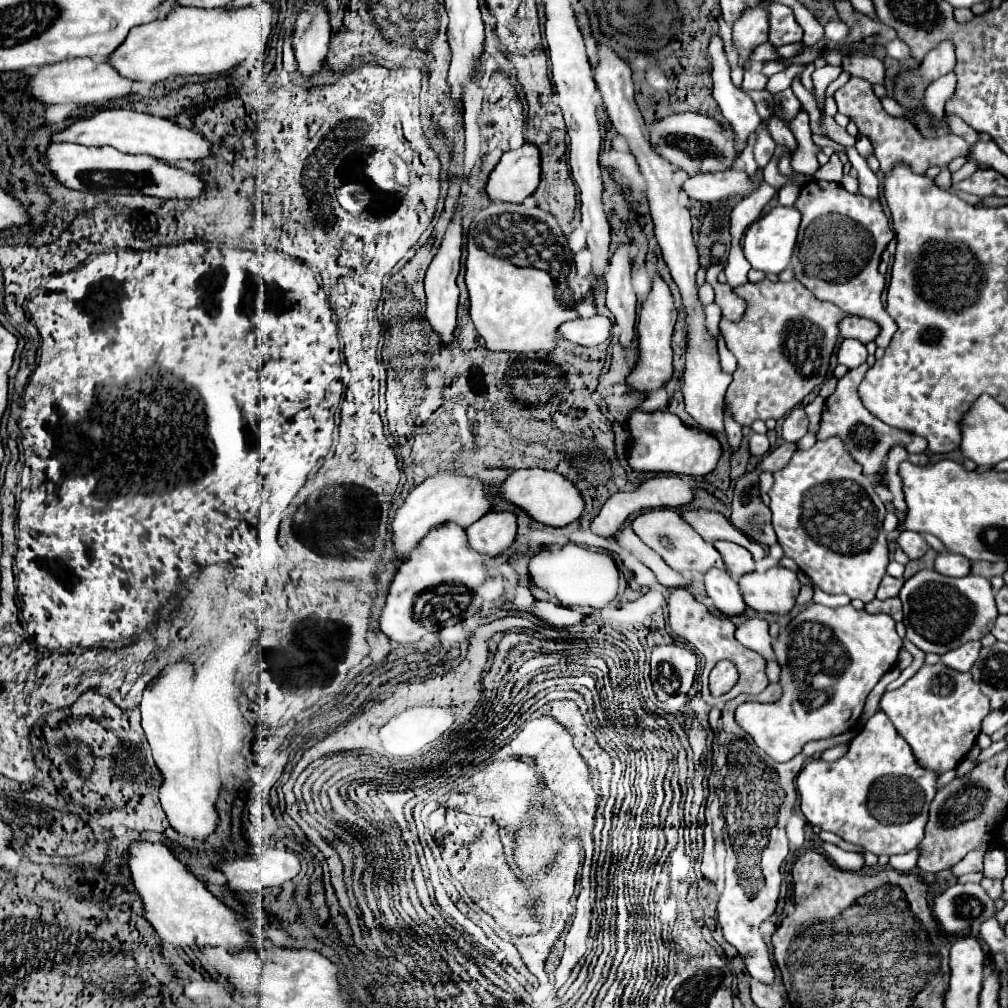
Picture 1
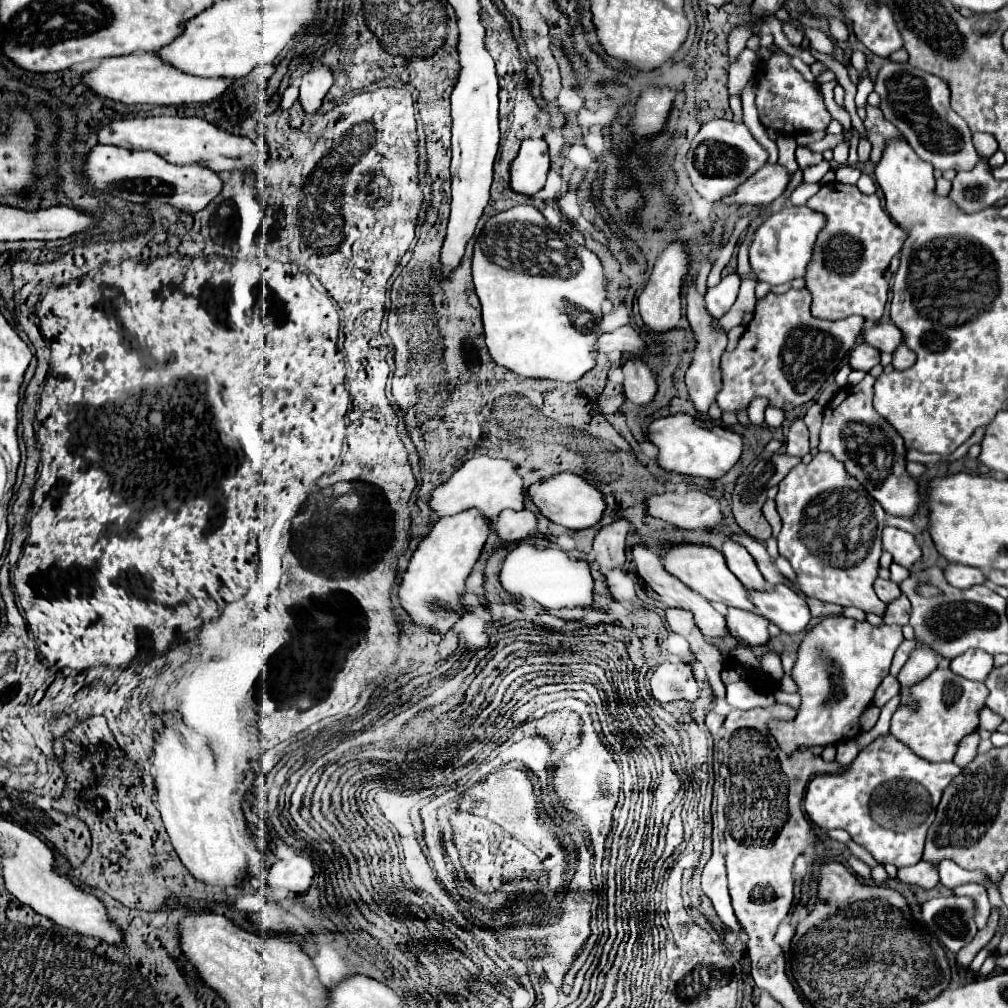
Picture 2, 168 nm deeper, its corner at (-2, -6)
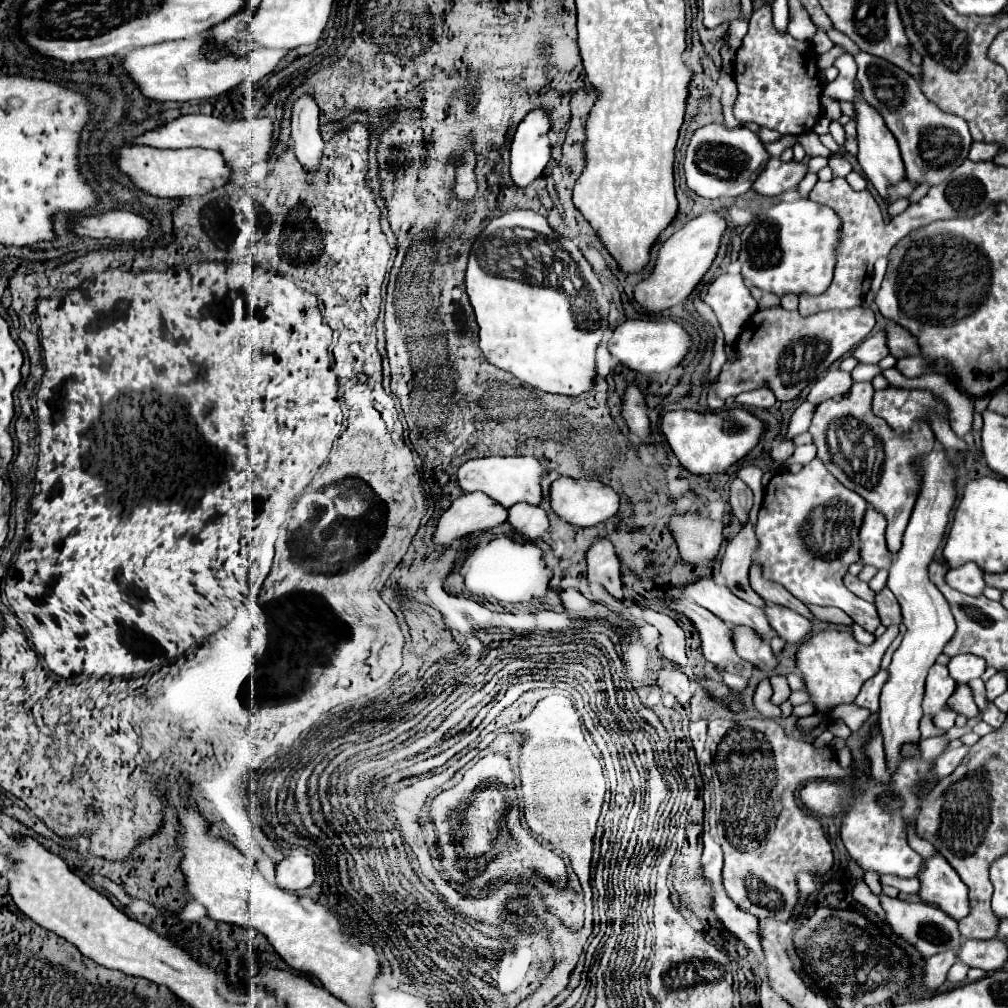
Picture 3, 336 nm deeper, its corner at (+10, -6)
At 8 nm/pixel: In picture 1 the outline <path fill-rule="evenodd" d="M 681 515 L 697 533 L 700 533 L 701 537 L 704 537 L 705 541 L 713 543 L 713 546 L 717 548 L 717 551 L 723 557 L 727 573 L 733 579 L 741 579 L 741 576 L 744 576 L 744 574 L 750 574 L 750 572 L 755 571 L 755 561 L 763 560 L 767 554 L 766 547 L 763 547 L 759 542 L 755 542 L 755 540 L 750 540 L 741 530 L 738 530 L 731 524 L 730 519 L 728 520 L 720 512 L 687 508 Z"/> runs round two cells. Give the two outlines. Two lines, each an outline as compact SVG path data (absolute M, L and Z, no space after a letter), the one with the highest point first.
M687 508L681 515L697 533L700 533L701 537L704 537L705 541L712 543L728 541L739 544L753 555L754 561L763 560L767 554L766 547L755 540L750 540L720 512Z
M716 541L713 546L721 553L727 567L727 573L733 579L741 579L744 574L750 574L750 572L755 571L753 555L743 546L728 541Z

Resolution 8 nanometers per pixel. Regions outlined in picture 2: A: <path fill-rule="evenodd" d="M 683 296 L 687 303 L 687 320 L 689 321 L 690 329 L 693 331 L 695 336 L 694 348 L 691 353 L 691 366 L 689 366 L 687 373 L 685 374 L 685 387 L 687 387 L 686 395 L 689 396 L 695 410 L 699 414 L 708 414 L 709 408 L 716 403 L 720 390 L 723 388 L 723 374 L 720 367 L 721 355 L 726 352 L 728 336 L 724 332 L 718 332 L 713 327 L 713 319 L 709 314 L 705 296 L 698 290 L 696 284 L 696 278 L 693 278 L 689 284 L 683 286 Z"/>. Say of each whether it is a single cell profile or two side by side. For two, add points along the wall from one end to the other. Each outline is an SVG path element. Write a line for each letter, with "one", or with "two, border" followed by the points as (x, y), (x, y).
A: one

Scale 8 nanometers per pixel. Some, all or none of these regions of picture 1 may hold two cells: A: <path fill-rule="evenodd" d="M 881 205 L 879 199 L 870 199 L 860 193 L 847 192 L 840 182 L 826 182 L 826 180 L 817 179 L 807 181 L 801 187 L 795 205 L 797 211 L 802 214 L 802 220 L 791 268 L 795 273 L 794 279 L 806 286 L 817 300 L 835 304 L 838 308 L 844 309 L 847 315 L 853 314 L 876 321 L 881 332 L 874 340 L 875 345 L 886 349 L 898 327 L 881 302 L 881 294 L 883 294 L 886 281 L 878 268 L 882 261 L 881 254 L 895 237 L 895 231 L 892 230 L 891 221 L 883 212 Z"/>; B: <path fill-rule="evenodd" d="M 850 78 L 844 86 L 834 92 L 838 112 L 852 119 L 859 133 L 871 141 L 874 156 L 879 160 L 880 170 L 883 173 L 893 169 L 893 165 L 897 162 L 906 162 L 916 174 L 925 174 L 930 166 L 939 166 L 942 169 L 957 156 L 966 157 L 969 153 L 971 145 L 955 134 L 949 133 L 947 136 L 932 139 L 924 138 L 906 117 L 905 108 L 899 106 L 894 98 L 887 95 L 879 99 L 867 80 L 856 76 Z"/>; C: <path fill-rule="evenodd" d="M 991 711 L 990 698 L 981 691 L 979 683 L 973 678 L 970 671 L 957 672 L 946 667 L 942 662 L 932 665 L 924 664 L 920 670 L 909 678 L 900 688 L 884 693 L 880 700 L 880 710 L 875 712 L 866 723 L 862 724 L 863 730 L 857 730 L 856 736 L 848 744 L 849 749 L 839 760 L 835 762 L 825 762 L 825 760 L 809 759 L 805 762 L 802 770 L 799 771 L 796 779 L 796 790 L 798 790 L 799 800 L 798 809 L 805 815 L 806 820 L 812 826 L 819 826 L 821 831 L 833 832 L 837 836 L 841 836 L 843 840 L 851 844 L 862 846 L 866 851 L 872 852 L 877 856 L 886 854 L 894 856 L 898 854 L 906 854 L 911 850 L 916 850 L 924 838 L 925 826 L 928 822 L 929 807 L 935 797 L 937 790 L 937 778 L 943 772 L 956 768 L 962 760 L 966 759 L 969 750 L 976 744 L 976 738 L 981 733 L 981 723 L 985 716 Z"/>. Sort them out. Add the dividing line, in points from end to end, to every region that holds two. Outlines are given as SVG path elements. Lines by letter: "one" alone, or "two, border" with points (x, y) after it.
A: one
B: two, border (880, 99), (881, 106), (888, 113), (906, 118)
C: two, border (880, 708), (896, 731), (907, 742), (914, 757), (923, 766), (935, 770), (939, 774)

